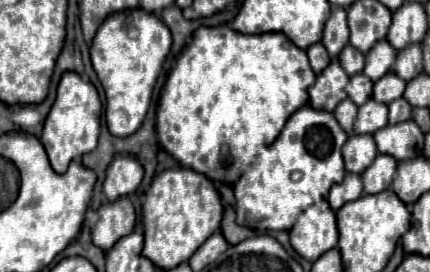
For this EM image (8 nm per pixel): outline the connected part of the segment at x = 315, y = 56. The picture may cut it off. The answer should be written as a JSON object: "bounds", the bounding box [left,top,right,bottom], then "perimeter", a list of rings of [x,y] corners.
{"bounds":[308,42,330,74],"perimeter":[[[318,42],[318,44],[312,44],[308,50],[308,58],[310,58],[310,66],[316,74],[320,74],[328,64],[330,64],[330,54],[324,50],[324,46]]]}

